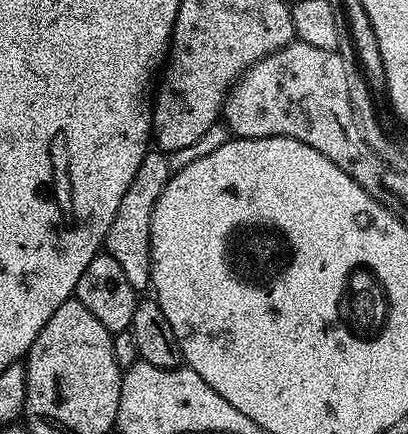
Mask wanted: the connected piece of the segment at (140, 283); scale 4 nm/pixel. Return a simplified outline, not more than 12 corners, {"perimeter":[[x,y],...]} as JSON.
{"perimeter":[[149,149],[118,205],[103,250],[130,285],[152,282],[150,223],[173,174]]}

